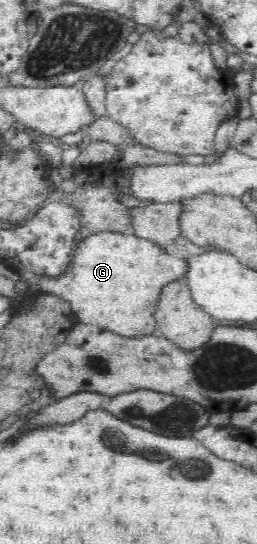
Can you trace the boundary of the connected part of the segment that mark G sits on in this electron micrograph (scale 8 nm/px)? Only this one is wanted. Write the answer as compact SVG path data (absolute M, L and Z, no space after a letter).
M94 232L80 240L72 254L72 265L58 276L42 276L37 289L64 300L76 315L78 323L98 326L128 338L156 334L154 313L161 289L170 281L184 280L188 269L185 257L172 255L132 234Z

